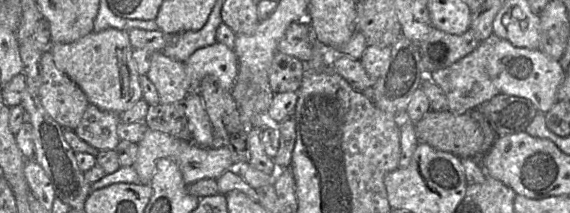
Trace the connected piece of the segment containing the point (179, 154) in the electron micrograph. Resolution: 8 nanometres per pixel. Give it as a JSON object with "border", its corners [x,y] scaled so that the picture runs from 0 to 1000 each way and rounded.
{"border":[[[261,601],[240,676],[242,718],[232,784],[242,817],[247,859],[263,859],[275,756],[284,742],[298,742],[312,775],[326,864],[356,836],[381,840],[414,775],[412,718],[400,685],[360,695],[347,685],[337,657],[314,653]]]}

